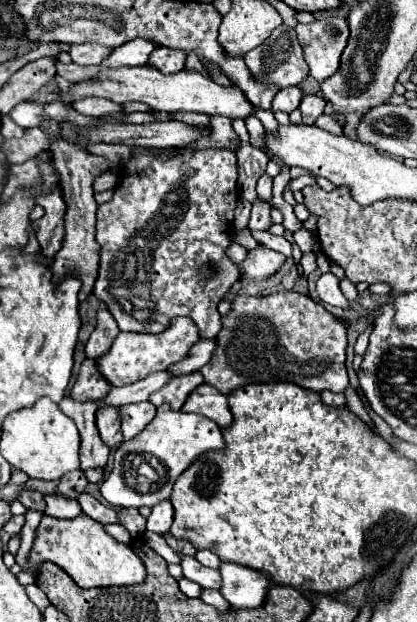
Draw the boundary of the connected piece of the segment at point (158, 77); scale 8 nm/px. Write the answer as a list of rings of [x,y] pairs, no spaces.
[[[135,66],[135,68],[119,68],[99,72],[93,80],[85,80],[73,84],[69,94],[61,94],[61,100],[75,102],[83,96],[103,96],[113,102],[145,102],[153,110],[165,112],[203,112],[209,116],[227,116],[227,118],[249,118],[257,108],[247,100],[245,92],[239,86],[221,86],[209,78],[203,78],[199,72],[181,70],[177,74],[161,74],[151,66]]]

